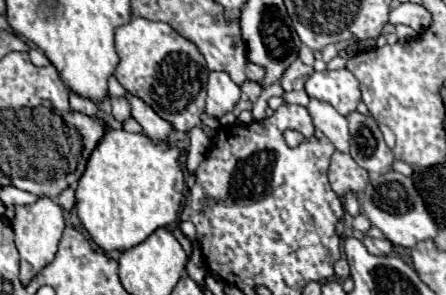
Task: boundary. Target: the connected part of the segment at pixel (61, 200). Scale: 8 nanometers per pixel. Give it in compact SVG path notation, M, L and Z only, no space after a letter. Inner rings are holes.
M66 188L66 190L62 190L62 192L56 196L56 202L68 212L68 210L74 206L74 202L76 202L76 198L74 198L74 188Z

